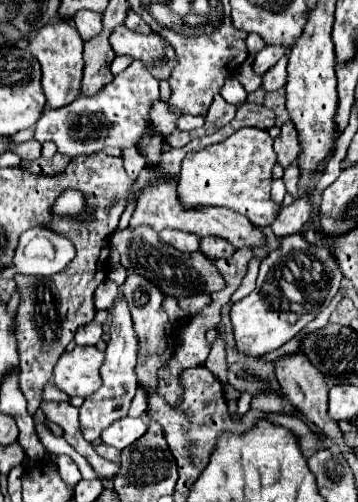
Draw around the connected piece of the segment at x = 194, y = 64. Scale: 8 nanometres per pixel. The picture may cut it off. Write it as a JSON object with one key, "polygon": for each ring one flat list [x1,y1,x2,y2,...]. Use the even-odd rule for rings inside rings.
{"polygon":[[151,21,151,27,155,33,163,35,165,41,175,49,177,55,177,67,173,69,169,77,171,85,171,97,167,101,171,113,181,113,181,115,207,115,213,97,219,93,223,87,223,81,235,71,237,65,241,65,247,59,247,47,243,33,237,31,231,23,223,23,209,35,199,35,199,37,187,37,177,33,175,29,161,27,157,21]]}

